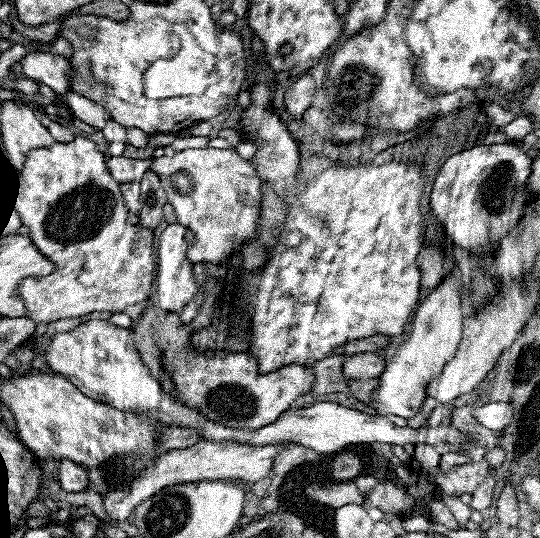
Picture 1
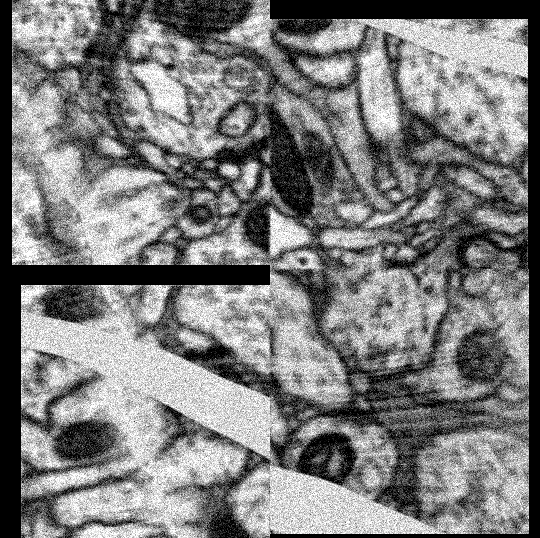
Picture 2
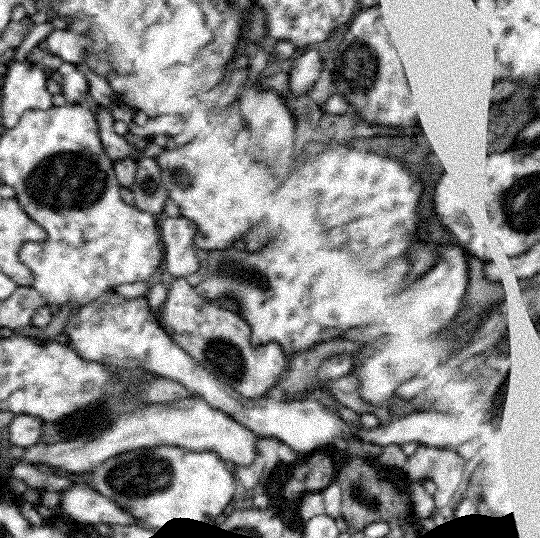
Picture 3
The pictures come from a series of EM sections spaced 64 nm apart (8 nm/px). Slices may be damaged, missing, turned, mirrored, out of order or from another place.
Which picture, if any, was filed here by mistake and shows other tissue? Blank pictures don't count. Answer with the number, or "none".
none

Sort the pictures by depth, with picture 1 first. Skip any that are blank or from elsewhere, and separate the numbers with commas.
1, 3, 2

